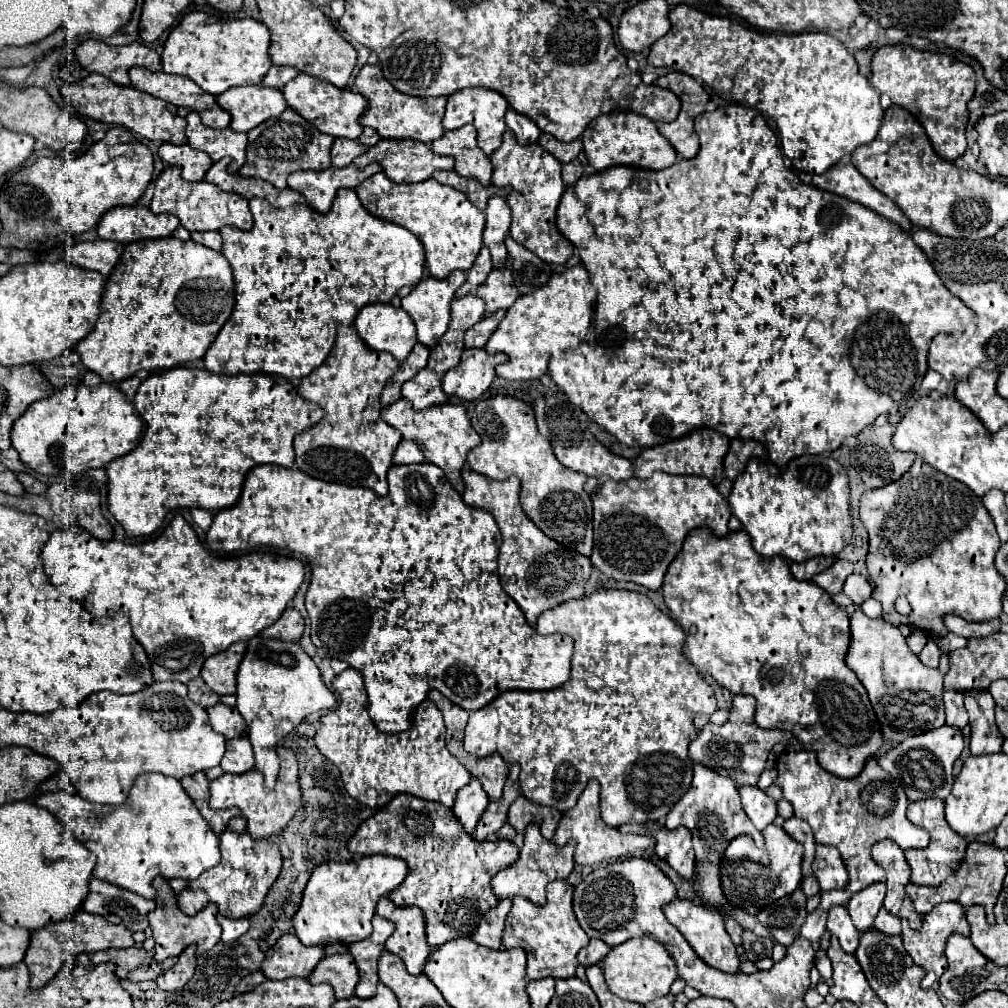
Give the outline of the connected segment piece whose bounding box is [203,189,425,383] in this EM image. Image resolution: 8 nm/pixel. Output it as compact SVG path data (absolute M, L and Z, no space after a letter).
M341 189L339 195L333 201L333 207L329 209L329 213L317 213L311 207L297 203L285 209L275 209L269 205L269 201L265 199L251 199L249 201L249 209L253 213L255 225L249 231L241 231L237 227L223 227L219 233L223 237L223 255L227 257L227 261L231 263L233 269L233 277L235 277L235 309L231 313L231 319L221 327L221 333L217 335L217 339L213 341L213 345L209 347L209 351L205 353L203 361L205 361L205 369L217 375L237 375L237 373L277 373L281 377L289 377L293 383L299 383L295 379L301 379L305 375L309 375L313 369L317 369L325 357L329 355L333 343L335 343L335 333L339 325L349 325L353 323L353 317L359 313L361 307L369 305L369 303L389 303L395 293L409 285L417 285L423 277L425 271L425 251L421 241L409 233L407 229L393 225L393 223L385 223L377 217L373 217L369 211L365 211L365 207L359 203L357 195L353 189Z

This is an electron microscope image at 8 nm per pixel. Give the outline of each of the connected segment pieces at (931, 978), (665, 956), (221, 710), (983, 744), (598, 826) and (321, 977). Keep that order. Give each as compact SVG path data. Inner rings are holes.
M949 901L949 903L937 905L929 915L925 915L923 927L921 927L919 931L911 929L911 927L909 927L909 921L903 921L903 935L901 935L901 937L903 937L905 949L909 951L909 955L913 957L913 961L927 971L925 979L921 981L923 989L933 987L933 985L939 981L939 977L945 973L945 969L947 969L947 961L945 961L945 941L947 941L947 937L949 937L951 933L955 933L955 931L959 931L959 933L963 933L963 935L969 935L969 933L971 933L969 923L967 923L967 919L965 919L965 911L963 911L963 907L961 907L957 901Z
M651 937L629 939L613 947L603 961L603 973L609 991L619 999L627 999L643 1005L657 997L663 997L665 993L669 993L671 983L677 979L677 965L669 955L671 953L667 951L667 947L653 941Z
M217 703L207 709L211 727L221 733L225 739L235 739L247 735L247 725L241 713L235 707L227 707L223 703Z
M973 691L965 693L965 709L969 713L969 727L971 727L971 753L999 753L1003 735L995 725L995 701L989 691Z
M591 779L587 783L587 787L581 793L577 805L573 809L569 809L567 813L563 813L561 825L571 831L573 839L577 843L577 847L575 847L575 863L577 865L595 865L595 863L619 859L619 857L637 849L637 835L621 833L619 829L603 823L601 811L599 811L599 783L595 779Z
M349 953L329 955L319 961L319 965L309 975L309 983L329 983L335 989L337 999L347 999L353 995L355 985L359 981L359 973L355 961Z

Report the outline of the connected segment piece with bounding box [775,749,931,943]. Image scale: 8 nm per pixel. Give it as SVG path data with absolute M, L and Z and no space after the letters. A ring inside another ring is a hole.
M785 751L777 761L779 777L775 783L783 789L783 797L793 805L795 817L805 819L815 835L819 845L829 845L839 849L843 863L849 873L849 885L843 891L827 891L821 895L819 907L809 913L805 925L801 927L801 937L811 943L817 943L825 931L825 919L831 905L845 905L849 897L869 883L885 881L885 871L871 859L871 847L883 839L895 839L895 843L913 843L915 849L925 849L929 845L929 833L913 825L907 815L907 797L901 789L901 783L895 777L889 777L885 769L877 763L877 757L871 757L863 771L853 779L827 777L827 771L821 769L813 753L803 751Z

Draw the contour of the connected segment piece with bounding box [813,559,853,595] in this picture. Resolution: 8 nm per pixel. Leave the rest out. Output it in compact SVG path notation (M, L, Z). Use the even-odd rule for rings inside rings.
M837 559L835 565L831 565L825 573L819 573L817 577L813 577L813 583L819 585L821 589L825 589L829 595L837 595L837 593L841 593L843 583L851 573L853 573L853 563Z

